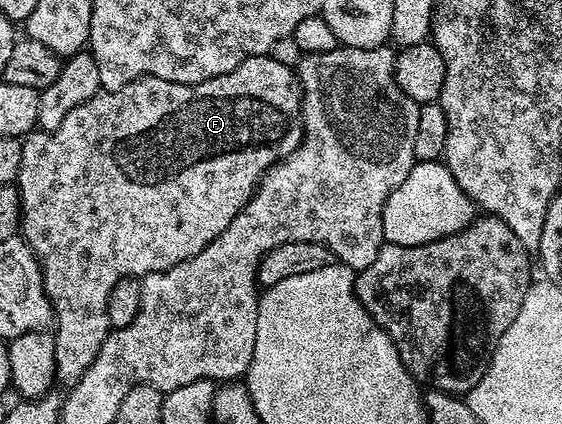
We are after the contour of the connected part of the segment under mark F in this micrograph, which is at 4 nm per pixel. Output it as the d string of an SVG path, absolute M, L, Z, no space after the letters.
M273 55L253 56L244 62L240 62L240 66L236 66L236 70L228 70L228 74L220 74L216 78L208 78L199 84L181 84L180 82L168 82L164 78L156 78L155 76L142 76L139 80L133 80L120 90L115 92L107 92L99 90L88 102L84 102L80 106L76 106L76 110L72 110L72 114L68 114L68 118L64 118L64 122L60 122L60 126L56 126L56 130L51 132L43 132L35 130L22 140L22 153L20 154L20 170L16 187L18 197L22 199L22 223L20 225L21 239L34 252L34 257L38 259L38 264L42 267L42 281L44 282L44 290L48 294L50 304L54 307L54 319L56 323L53 325L54 334L54 357L58 363L57 379L66 383L66 386L73 386L81 378L88 366L92 366L92 362L96 358L96 354L100 350L100 346L104 346L107 336L110 335L112 329L108 322L108 298L112 294L112 290L122 280L131 278L141 278L148 272L163 272L172 266L176 266L180 262L184 262L188 258L192 258L196 254L200 254L200 250L204 250L210 245L216 237L224 230L228 230L228 222L232 222L232 218L236 218L236 214L240 214L240 210L254 196L254 191L258 185L262 183L263 176L273 164L278 164L281 160L291 156L296 149L302 144L302 88L298 85L298 77L295 69L289 68L281 64L279 60L275 60Z

